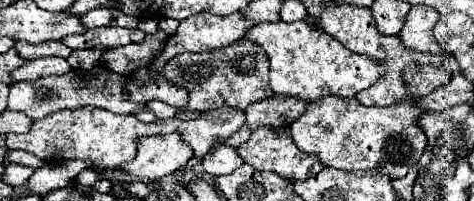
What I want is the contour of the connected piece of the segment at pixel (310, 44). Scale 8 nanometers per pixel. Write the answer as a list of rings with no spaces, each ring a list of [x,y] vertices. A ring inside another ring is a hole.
[[[261,22],[253,26],[247,34],[247,40],[261,46],[271,62],[273,72],[269,74],[269,86],[275,94],[295,96],[301,100],[319,100],[325,96],[337,98],[355,98],[357,92],[369,88],[385,72],[383,66],[375,64],[363,54],[347,50],[341,42],[329,36],[323,30],[315,30],[309,22]]]

